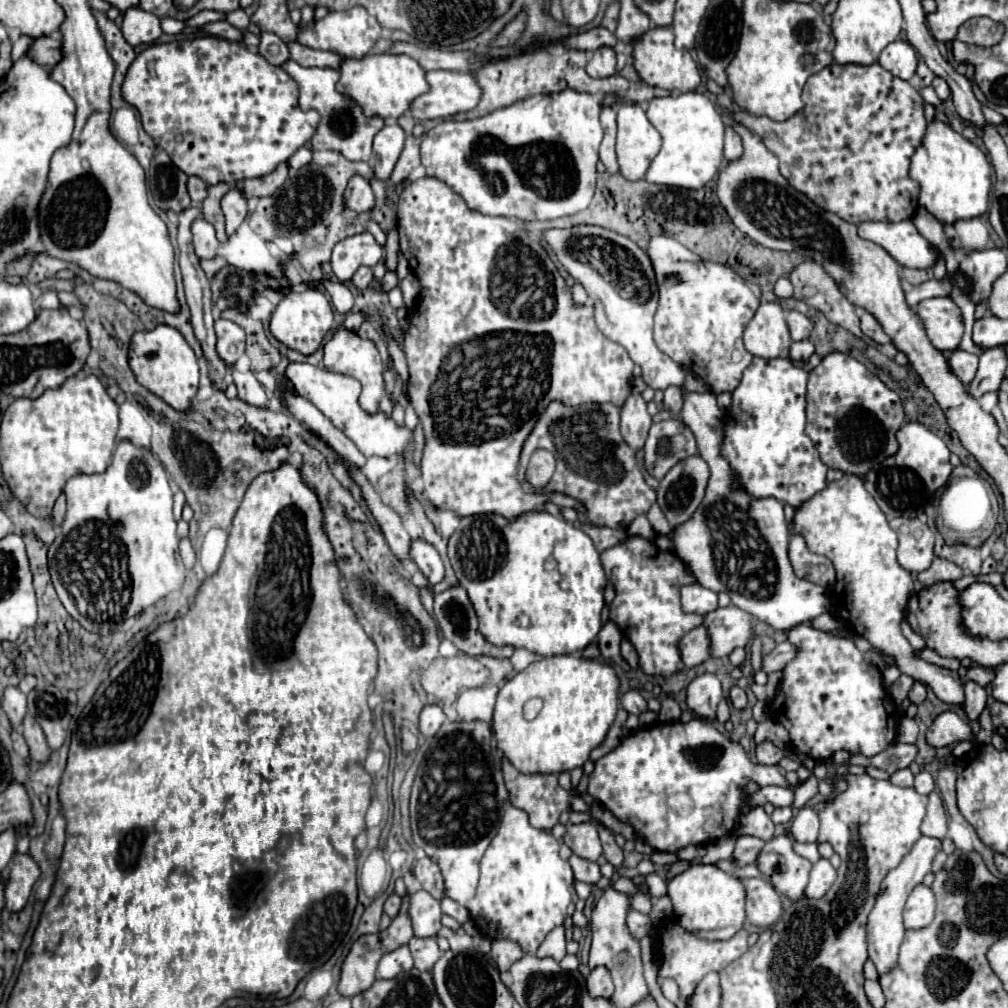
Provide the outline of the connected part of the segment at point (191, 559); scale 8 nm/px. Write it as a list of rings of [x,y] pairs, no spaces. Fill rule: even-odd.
[[[182,538],[182,540],[180,540],[180,558],[182,558],[182,562],[184,562],[184,566],[186,566],[188,570],[190,570],[190,568],[194,566],[194,562],[196,562],[196,554],[194,554],[188,538]]]

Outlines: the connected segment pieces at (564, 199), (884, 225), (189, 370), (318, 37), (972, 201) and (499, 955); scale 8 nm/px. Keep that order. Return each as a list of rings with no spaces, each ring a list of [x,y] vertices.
[[[562,90],[528,96],[476,120],[446,120],[424,134],[420,144],[422,166],[426,168],[426,176],[444,180],[472,210],[482,214],[516,220],[552,220],[572,216],[586,210],[594,196],[598,146],[602,142],[602,126],[598,120],[600,110],[602,104],[596,96]]]
[[[912,220],[890,222],[862,222],[858,224],[858,234],[882,246],[900,266],[910,268],[932,268],[936,262],[936,252],[912,224]]]
[[[156,326],[154,330],[136,332],[130,342],[128,362],[130,362],[132,372],[136,374],[136,380],[144,388],[148,388],[156,396],[160,396],[174,410],[188,410],[190,408],[190,404],[196,396],[198,384],[200,384],[198,358],[176,328]]]
[[[354,6],[346,12],[330,12],[322,20],[314,20],[306,26],[298,26],[298,42],[312,46],[314,50],[332,50],[344,58],[362,58],[372,50],[376,40],[382,36],[382,26],[362,6]]]
[[[940,120],[928,124],[924,142],[912,156],[910,168],[910,178],[920,184],[920,206],[924,206],[942,224],[954,224],[956,220],[982,216],[988,210],[988,194],[992,186],[990,176],[990,162],[978,146]]]
[[[492,940],[492,950],[490,950],[490,958],[496,962],[500,972],[510,970],[510,966],[522,956],[522,950],[518,944],[510,942],[510,940]]]

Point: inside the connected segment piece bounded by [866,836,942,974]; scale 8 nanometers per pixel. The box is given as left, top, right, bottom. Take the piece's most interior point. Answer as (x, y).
(885, 931)

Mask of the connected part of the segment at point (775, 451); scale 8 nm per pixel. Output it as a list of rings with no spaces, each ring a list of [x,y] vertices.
[[[754,358],[746,368],[740,386],[732,392],[732,408],[724,416],[724,442],[722,454],[730,460],[732,470],[738,474],[738,486],[748,490],[756,498],[772,496],[784,504],[800,506],[804,500],[826,488],[826,464],[816,454],[812,440],[806,436],[806,382],[808,372],[794,366],[788,358]]]

